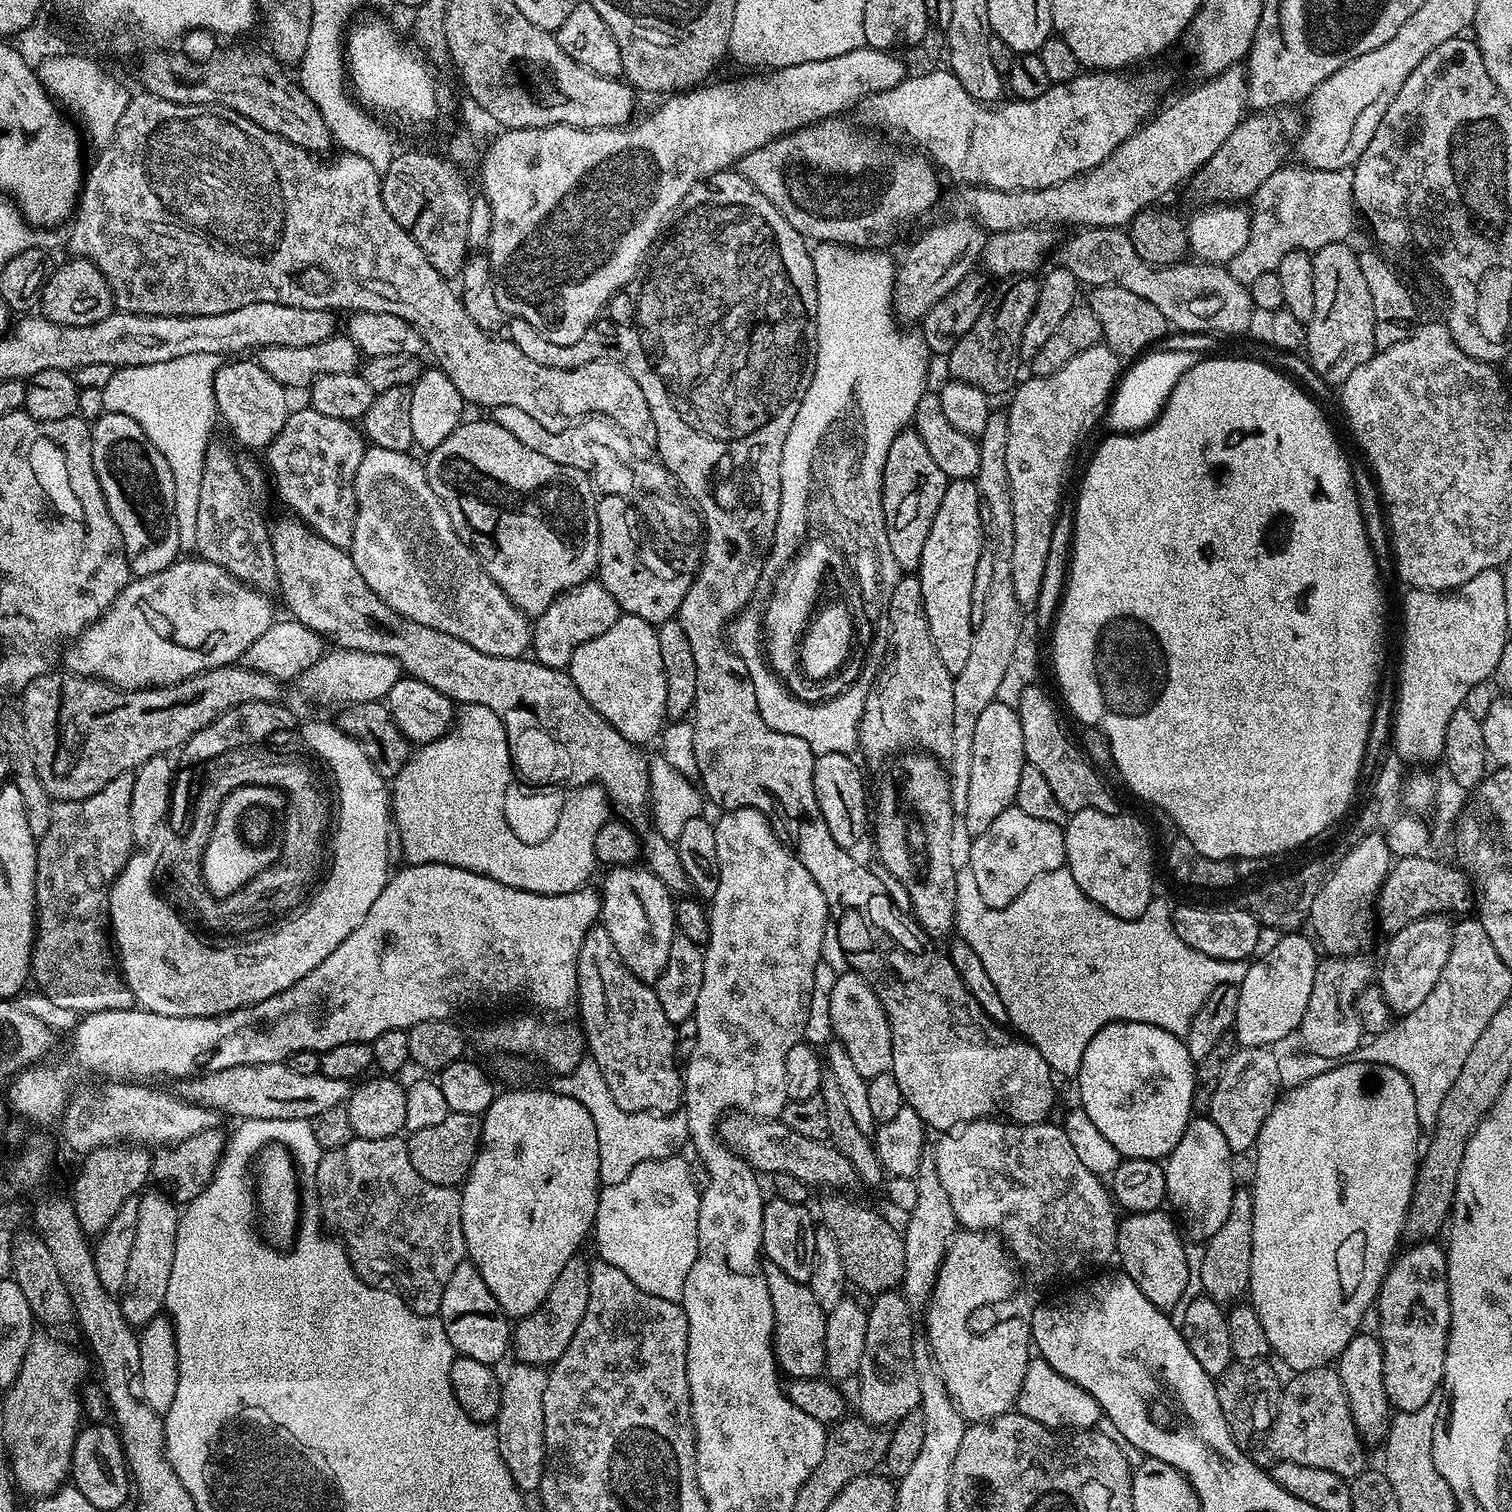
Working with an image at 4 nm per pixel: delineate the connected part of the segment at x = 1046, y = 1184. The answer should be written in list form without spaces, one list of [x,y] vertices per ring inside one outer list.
[[[985,1118],[983,1120],[971,1120],[965,1124],[959,1124],[943,1133],[934,1149],[938,1179],[942,1182],[943,1189],[950,1196],[950,1206],[954,1206],[956,1223],[961,1229],[969,1232],[991,1232],[1002,1237],[1009,1253],[1014,1257],[1017,1265],[1036,1284],[1048,1284],[1051,1280],[1068,1280],[1075,1272],[1084,1272],[1087,1268],[1100,1270],[1108,1259],[1116,1256],[1116,1230],[1118,1227],[1117,1209],[1110,1195],[1109,1189],[1102,1185],[1101,1177],[1086,1170],[1085,1164],[1077,1157],[1077,1152],[1066,1138],[1063,1127],[1059,1124],[1045,1122],[1042,1124],[1013,1124],[1000,1118]]]

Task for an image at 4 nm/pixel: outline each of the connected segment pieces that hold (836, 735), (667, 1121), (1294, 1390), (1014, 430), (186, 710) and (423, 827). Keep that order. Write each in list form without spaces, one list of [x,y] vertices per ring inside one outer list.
[[[759,607],[745,608],[739,617],[732,621],[726,635],[733,650],[740,655],[742,662],[746,662],[746,670],[750,670],[750,682],[754,682],[758,710],[762,714],[766,726],[770,726],[782,734],[794,734],[798,738],[802,738],[802,742],[806,742],[816,756],[835,752],[852,754],[857,751],[860,743],[860,719],[864,703],[872,685],[876,683],[876,677],[881,671],[886,660],[886,653],[889,651],[887,623],[880,622],[875,625],[872,643],[868,645],[868,655],[864,658],[864,666],[856,681],[845,692],[840,692],[829,700],[821,700],[819,704],[810,704],[807,700],[794,699],[783,681],[785,671],[776,669],[774,661],[764,660],[764,652],[760,649],[760,644],[762,645],[762,612]]]
[[[590,1054],[584,1055],[574,1066],[574,1070],[566,1077],[566,1091],[573,1096],[586,1110],[590,1110],[590,1118],[594,1118],[594,1130],[598,1130],[598,1170],[601,1185],[622,1182],[634,1170],[634,1166],[642,1166],[642,1162],[661,1160],[683,1153],[689,1143],[688,1119],[683,1110],[674,1112],[627,1112],[614,1102],[610,1094],[610,1086],[606,1086],[606,1078],[602,1078],[602,1070],[598,1070],[598,1062]]]
[[[1332,1366],[1315,1368],[1295,1373],[1291,1378],[1289,1384],[1287,1381],[1283,1385],[1272,1428],[1259,1445],[1259,1463],[1271,1466],[1276,1462],[1298,1462],[1298,1466],[1318,1466],[1352,1481],[1365,1471],[1366,1445],[1354,1426],[1339,1371]]]
[[[1101,342],[1095,344],[1090,350],[1082,350],[1082,354],[1078,354],[1074,358],[1070,358],[1070,362],[1066,362],[1066,366],[1062,366],[1062,370],[1058,370],[1049,376],[1032,376],[1028,381],[1017,383],[1014,391],[1011,393],[1012,405],[1006,408],[1008,417],[1008,437],[1006,438],[1006,470],[1008,471],[1008,481],[1010,482],[1010,498],[1012,499],[1012,509],[1014,510],[1014,558],[1012,559],[1011,573],[1014,577],[1014,598],[1018,598],[1021,609],[1035,609],[1041,593],[1042,578],[1046,574],[1046,560],[1050,552],[1051,535],[1054,533],[1054,526],[1057,513],[1062,508],[1060,503],[1060,491],[1064,488],[1064,475],[1068,472],[1068,463],[1072,460],[1072,455],[1076,452],[1076,447],[1080,444],[1080,439],[1091,430],[1096,424],[1096,419],[1101,419],[1102,413],[1105,411],[1106,405],[1110,400],[1110,393],[1116,388],[1118,381],[1122,376],[1121,357],[1112,352],[1108,345]]]
[[[243,666],[212,668],[177,684],[161,688],[114,688],[102,680],[90,680],[67,670],[53,670],[34,678],[19,697],[18,707],[24,719],[24,733],[32,754],[34,770],[53,801],[81,800],[98,794],[106,782],[118,774],[140,767],[157,754],[168,754],[184,745],[188,738],[214,722],[223,712],[242,702],[277,702],[281,699],[281,681],[258,674]]]
[[[463,705],[448,733],[434,742],[419,745],[411,753],[408,763],[402,766],[401,772],[391,781],[392,819],[394,830],[400,835],[404,860],[408,864],[458,866],[462,870],[494,878],[502,882],[502,886],[514,886],[514,890],[526,890],[534,894],[565,896],[568,892],[576,892],[591,881],[588,879],[592,871],[598,868],[594,838],[598,838],[598,830],[602,830],[602,826],[610,819],[608,793],[598,784],[585,784],[583,788],[570,791],[570,802],[562,813],[560,828],[556,828],[556,832],[552,832],[552,840],[548,840],[548,844],[540,844],[540,848],[520,848],[517,840],[508,836],[504,820],[500,820],[496,834],[494,802],[501,800],[498,796],[504,795],[504,780],[508,780],[508,752],[504,752],[504,732],[500,732],[496,717],[498,714],[494,714],[494,710],[486,710],[486,706]]]

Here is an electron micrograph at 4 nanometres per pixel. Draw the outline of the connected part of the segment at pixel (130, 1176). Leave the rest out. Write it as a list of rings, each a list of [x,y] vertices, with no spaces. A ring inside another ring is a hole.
[[[127,1142],[107,1144],[87,1153],[80,1164],[80,1173],[72,1184],[70,1199],[78,1216],[80,1229],[89,1237],[99,1237],[110,1226],[114,1214],[122,1210],[126,1201],[145,1191],[144,1183],[152,1176],[153,1153],[144,1146],[133,1146]]]

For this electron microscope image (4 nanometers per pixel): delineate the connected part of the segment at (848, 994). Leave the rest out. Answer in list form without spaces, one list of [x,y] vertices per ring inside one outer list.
[[[841,972],[835,977],[832,989],[828,992],[828,1020],[832,1023],[835,1039],[846,1046],[851,1061],[854,1062],[858,1074],[873,1080],[878,1074],[892,1070],[892,1039],[890,1038],[890,1022],[886,1010],[882,1010],[882,1002],[878,1002],[878,994],[874,994],[871,984],[866,982],[857,972]]]

